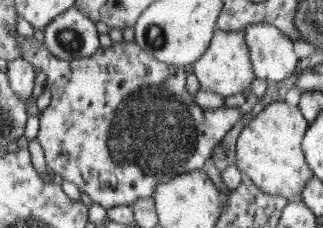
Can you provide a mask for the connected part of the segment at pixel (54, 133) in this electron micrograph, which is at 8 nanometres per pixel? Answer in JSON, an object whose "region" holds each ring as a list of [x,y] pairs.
{"region":[[[19,36],[18,44],[21,44],[22,58],[29,64],[32,64],[37,71],[43,72],[47,76],[46,88],[51,91],[51,104],[45,111],[41,112],[38,138],[39,145],[45,152],[45,161],[47,168],[53,175],[58,175],[63,180],[74,182],[81,192],[86,192],[93,203],[100,204],[106,209],[113,207],[122,207],[123,205],[132,206],[133,203],[142,198],[152,198],[159,183],[166,183],[176,176],[185,174],[189,171],[199,171],[203,168],[205,160],[211,156],[215,144],[221,142],[221,138],[235,127],[241,118],[240,108],[219,108],[216,113],[205,110],[193,102],[193,96],[185,90],[185,67],[179,65],[165,64],[158,58],[151,56],[137,42],[125,41],[113,42],[108,48],[101,47],[95,54],[89,58],[77,60],[61,60],[54,54],[51,54],[41,39],[35,37],[26,38]]]}

